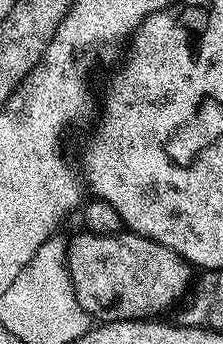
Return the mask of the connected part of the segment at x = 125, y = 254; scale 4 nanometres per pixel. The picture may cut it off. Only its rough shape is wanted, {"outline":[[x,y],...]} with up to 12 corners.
{"outline":[[142,235],[67,243],[79,305],[102,324],[186,298],[195,271]]}

